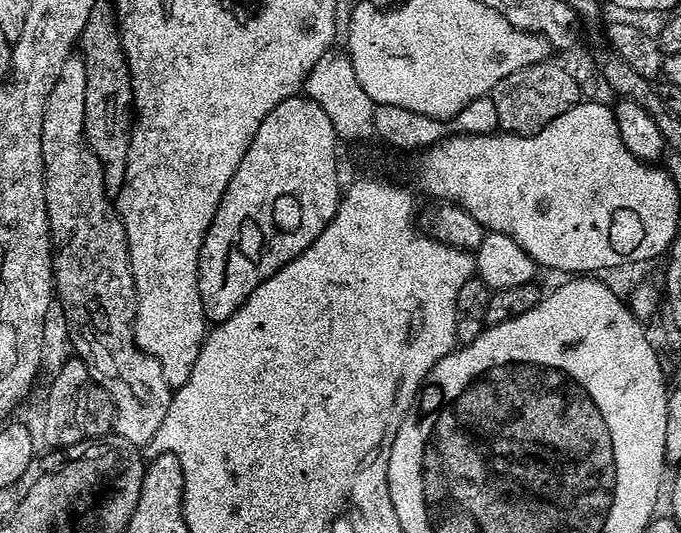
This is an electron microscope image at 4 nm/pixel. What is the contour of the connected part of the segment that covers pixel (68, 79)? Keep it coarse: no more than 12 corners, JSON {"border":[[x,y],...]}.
{"border":[[86,66],[44,100],[47,183],[112,296],[106,330],[70,330],[114,432],[151,445],[172,401],[136,347],[124,224],[84,138]]}

